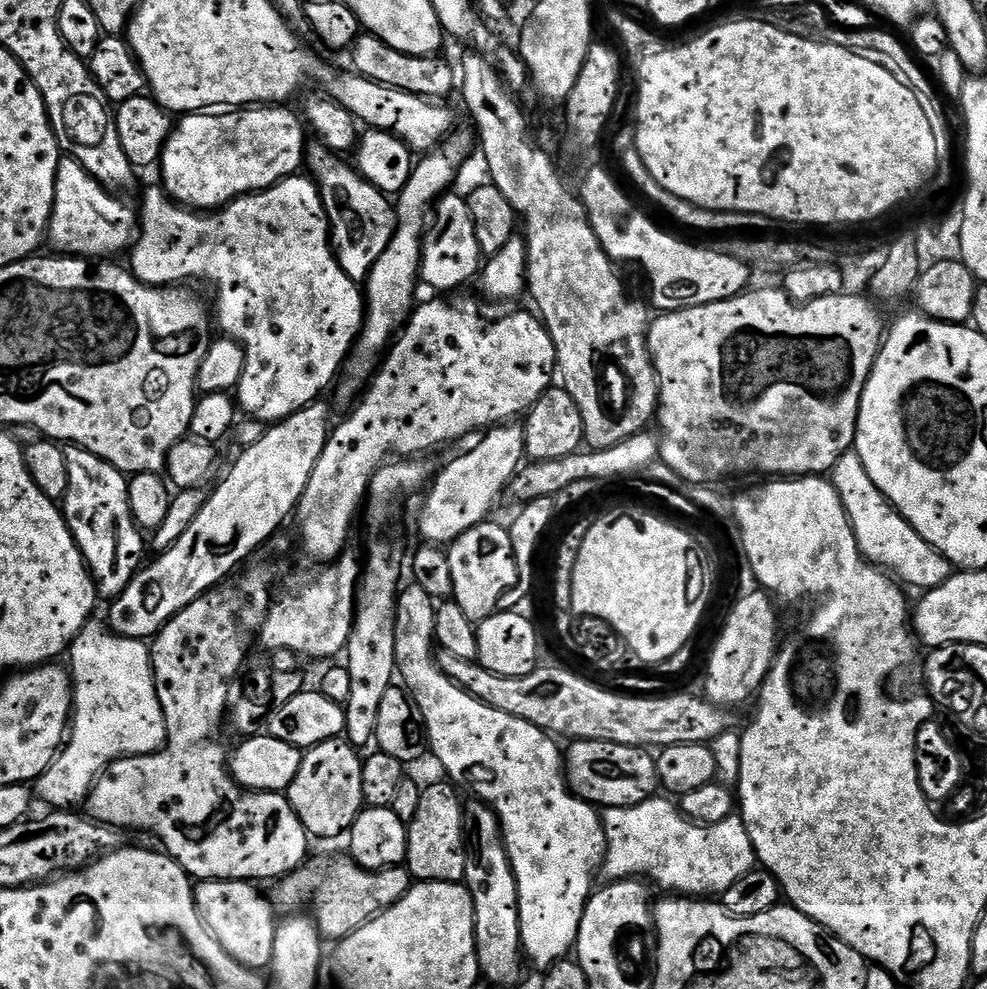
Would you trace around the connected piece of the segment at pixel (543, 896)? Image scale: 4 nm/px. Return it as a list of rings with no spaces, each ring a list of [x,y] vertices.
[[[415,582],[409,583],[409,588],[405,592],[403,589],[399,593],[396,602],[396,625],[394,626],[396,671],[399,679],[401,681],[404,679],[402,681],[403,687],[408,695],[415,700],[416,708],[422,714],[424,729],[428,731],[428,747],[438,758],[438,762],[442,762],[445,777],[457,789],[463,790],[465,793],[468,791],[472,795],[469,797],[475,798],[479,803],[487,804],[488,807],[495,810],[496,816],[500,819],[500,831],[504,834],[504,849],[508,855],[508,861],[512,867],[512,873],[516,879],[516,889],[518,890],[516,905],[520,915],[520,947],[526,960],[529,960],[534,967],[540,968],[539,970],[547,970],[553,964],[558,963],[559,960],[565,959],[575,949],[584,906],[588,903],[588,898],[594,891],[594,885],[597,883],[597,881],[595,882],[596,876],[598,880],[598,873],[601,871],[604,862],[604,851],[608,849],[606,834],[604,833],[604,822],[601,813],[593,805],[572,793],[572,789],[569,788],[568,781],[564,775],[562,748],[556,745],[559,743],[549,733],[543,732],[541,728],[526,722],[522,718],[514,718],[514,714],[502,714],[502,710],[494,710],[494,706],[486,706],[482,702],[478,702],[478,698],[474,698],[466,690],[459,688],[453,680],[446,678],[446,674],[442,674],[442,670],[436,661],[437,649],[434,647],[436,639],[436,609],[437,605],[434,603],[432,596],[426,594],[426,590],[422,590],[422,586]]]

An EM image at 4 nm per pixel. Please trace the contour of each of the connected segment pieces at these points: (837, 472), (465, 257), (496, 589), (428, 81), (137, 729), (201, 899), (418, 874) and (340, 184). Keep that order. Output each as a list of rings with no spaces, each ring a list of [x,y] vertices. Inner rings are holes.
[[[855,450],[838,458],[838,462],[832,467],[830,479],[842,498],[842,506],[854,530],[860,553],[869,564],[891,574],[909,589],[937,588],[953,576],[954,569],[950,561],[938,549],[930,546],[930,542],[926,542],[926,538],[922,538],[922,534],[918,534],[918,530],[914,530],[914,526],[910,526],[910,522],[902,518],[902,514],[882,494],[882,490],[874,486],[874,478],[866,474],[866,466],[862,466],[862,458]]]
[[[445,194],[436,201],[434,205],[434,215],[430,220],[430,227],[427,229],[424,237],[424,251],[420,258],[420,275],[419,279],[424,280],[432,288],[437,288],[437,293],[448,294],[455,288],[460,288],[463,284],[468,284],[472,279],[479,277],[482,272],[482,253],[478,246],[478,234],[474,234],[474,222],[470,214],[470,206],[463,195],[452,196]]]
[[[485,522],[466,530],[447,549],[450,574],[454,577],[451,599],[462,606],[462,614],[474,622],[490,618],[498,611],[502,594],[518,582],[518,562],[511,531],[500,524]]]
[[[361,34],[356,37],[355,44],[350,49],[352,55],[351,67],[361,76],[368,80],[374,80],[379,84],[385,84],[391,88],[397,88],[403,92],[412,92],[415,96],[425,98],[444,98],[458,88],[458,72],[452,69],[446,61],[440,60],[439,55],[434,56],[411,56],[402,54],[386,42],[371,34]]]
[[[103,623],[84,625],[72,642],[70,675],[72,677],[72,718],[66,743],[50,766],[34,782],[34,792],[52,810],[72,810],[83,805],[96,779],[123,756],[151,756],[168,739],[164,705],[158,702],[156,679],[152,673],[152,653],[143,640],[126,638],[109,630]]]
[[[201,880],[194,891],[198,914],[222,950],[246,968],[262,970],[272,960],[278,915],[273,901],[260,896],[256,888],[247,880]]]
[[[451,783],[430,786],[420,793],[418,814],[408,826],[408,873],[417,881],[461,883],[466,874],[466,837],[464,835],[464,804],[461,793]]]
[[[320,147],[324,148],[316,148],[313,152],[311,149],[307,153],[306,168],[309,168],[307,171],[310,173],[311,179],[316,181],[316,187],[320,190],[320,197],[328,215],[328,226],[332,237],[332,246],[336,253],[336,261],[342,266],[342,270],[346,270],[346,274],[351,280],[367,281],[372,267],[378,262],[378,258],[382,258],[386,246],[390,246],[392,235],[396,232],[396,210],[393,201],[385,193],[379,192],[369,180],[365,180],[349,161],[348,165],[346,161],[339,160],[328,149],[331,147]]]

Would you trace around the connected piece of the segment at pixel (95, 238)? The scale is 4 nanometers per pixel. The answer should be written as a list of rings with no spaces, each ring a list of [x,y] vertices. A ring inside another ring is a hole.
[[[61,159],[56,175],[56,201],[46,233],[47,243],[52,243],[57,253],[85,258],[116,258],[124,247],[127,249],[133,243],[137,228],[138,216],[133,209],[131,212],[77,160]]]

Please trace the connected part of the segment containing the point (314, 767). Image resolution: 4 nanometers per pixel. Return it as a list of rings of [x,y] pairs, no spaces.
[[[347,739],[322,740],[311,745],[302,758],[302,766],[298,766],[298,774],[294,774],[294,782],[290,782],[287,790],[287,798],[294,814],[302,822],[302,826],[308,831],[309,837],[320,840],[332,840],[335,836],[343,837],[351,829],[352,823],[358,818],[358,814],[365,807],[362,798],[362,766],[364,765],[361,753],[357,745],[349,744]]]

